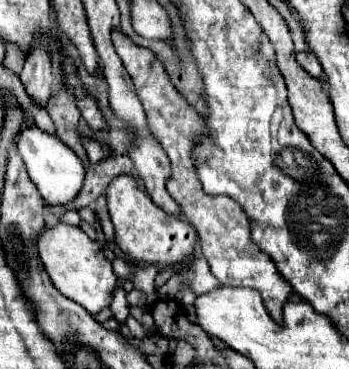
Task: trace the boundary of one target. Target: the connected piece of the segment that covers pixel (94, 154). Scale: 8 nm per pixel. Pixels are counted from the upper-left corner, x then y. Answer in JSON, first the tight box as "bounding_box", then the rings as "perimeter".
{"bounding_box":[83,140,109,162],"perimeter":[[[83,140],[83,144],[85,144],[85,148],[87,148],[87,156],[89,156],[89,160],[91,162],[99,162],[101,158],[105,158],[107,154],[109,154],[109,148],[107,146],[103,146],[101,142],[95,142],[95,140]]]}

